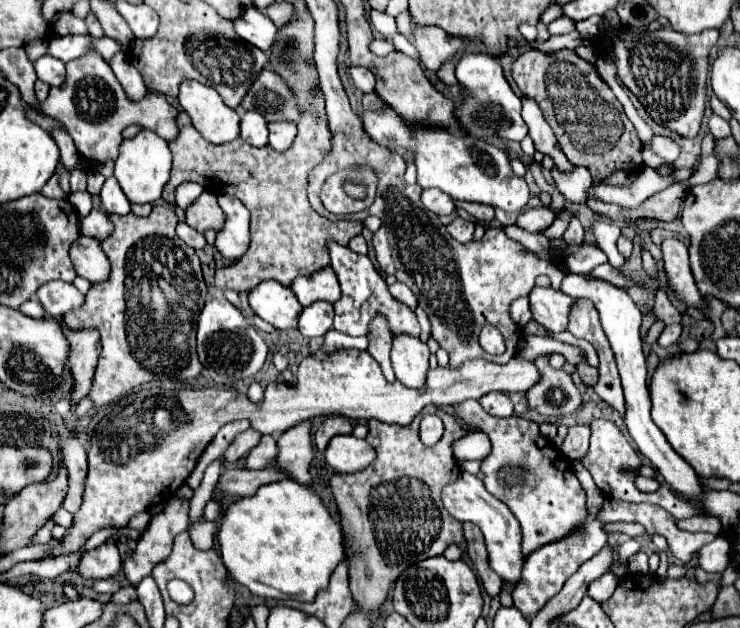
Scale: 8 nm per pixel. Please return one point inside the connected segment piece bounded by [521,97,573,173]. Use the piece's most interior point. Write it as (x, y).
(539, 131)

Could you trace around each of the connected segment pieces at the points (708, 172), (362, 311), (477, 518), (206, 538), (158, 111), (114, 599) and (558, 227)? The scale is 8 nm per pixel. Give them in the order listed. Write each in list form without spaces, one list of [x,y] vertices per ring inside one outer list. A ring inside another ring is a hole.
[[[707,133],[701,141],[701,165],[695,171],[695,175],[691,179],[682,182],[683,184],[694,187],[709,183],[711,179],[717,179],[717,157],[713,155],[713,147],[715,147],[715,137],[711,133]]]
[[[329,241],[327,249],[331,253],[331,267],[339,279],[339,285],[341,285],[341,299],[337,303],[333,303],[333,307],[335,307],[333,329],[343,331],[347,335],[367,335],[371,321],[377,315],[381,315],[387,319],[387,325],[393,331],[393,337],[397,337],[397,335],[419,337],[419,325],[417,325],[415,313],[391,297],[387,283],[377,273],[377,269],[373,267],[373,263],[367,255],[357,255],[357,253],[349,251],[349,247],[339,245],[337,241]]]
[[[461,473],[457,483],[451,483],[449,487],[445,487],[443,505],[457,521],[461,523],[471,521],[479,525],[485,537],[487,551],[489,551],[489,567],[505,581],[505,585],[515,587],[521,581],[521,569],[525,563],[525,555],[521,553],[521,527],[515,515],[509,511],[509,507],[503,501],[489,495],[485,491],[483,481],[479,481],[479,477],[469,475],[469,473]]]
[[[205,519],[193,524],[188,529],[194,547],[202,551],[214,546],[217,531],[217,522]]]
[[[87,51],[83,57],[69,61],[65,83],[61,87],[53,87],[49,91],[49,97],[39,103],[39,107],[45,115],[61,119],[61,123],[65,123],[79,155],[85,159],[115,161],[117,149],[121,145],[121,131],[129,125],[149,129],[167,141],[177,135],[177,109],[165,99],[165,95],[149,91],[143,101],[129,101],[121,85],[117,83],[109,63],[95,51]]]
[[[123,587],[115,595],[111,595],[111,603],[115,603],[115,605],[125,605],[125,603],[131,603],[135,599],[137,599],[135,587]]]
[[[556,217],[554,222],[543,233],[549,240],[562,238],[568,224],[568,221]]]

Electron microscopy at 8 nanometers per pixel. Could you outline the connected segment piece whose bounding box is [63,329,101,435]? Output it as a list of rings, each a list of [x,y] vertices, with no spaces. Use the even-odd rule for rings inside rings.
[[[81,329],[81,331],[65,331],[65,337],[69,341],[69,371],[73,377],[73,389],[69,393],[69,405],[71,409],[63,415],[65,427],[73,431],[73,435],[77,435],[77,431],[73,429],[73,425],[79,421],[75,409],[79,405],[79,399],[83,399],[89,389],[91,389],[91,381],[97,369],[97,361],[101,355],[101,341],[97,331],[93,329]]]

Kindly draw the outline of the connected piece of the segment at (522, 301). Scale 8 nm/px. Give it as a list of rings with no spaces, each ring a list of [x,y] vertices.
[[[519,297],[513,301],[513,307],[511,307],[511,315],[513,319],[517,319],[517,323],[525,325],[529,319],[531,319],[531,311],[529,311],[529,299],[527,297]]]

